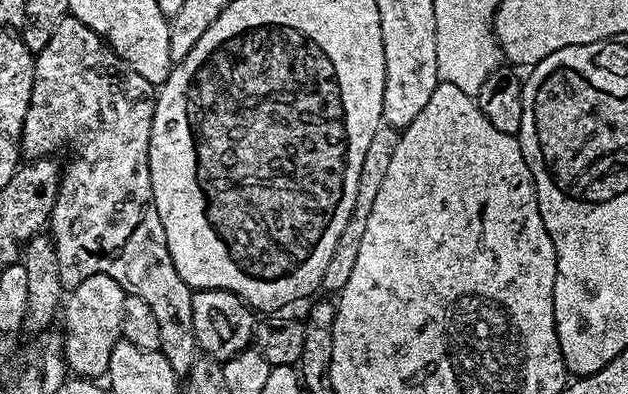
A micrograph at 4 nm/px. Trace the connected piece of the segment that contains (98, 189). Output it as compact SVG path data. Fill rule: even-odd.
M66 16L59 28L55 28L47 48L35 56L31 104L23 120L21 152L29 160L48 158L56 155L56 150L73 153L73 162L60 171L61 182L57 186L57 199L47 227L55 244L62 286L72 288L91 276L102 274L111 276L126 294L134 294L139 300L151 304L151 312L155 312L155 320L159 320L160 352L167 356L177 375L184 376L199 356L195 323L191 320L193 290L183 276L179 276L171 260L167 232L163 220L159 220L159 208L155 208L149 145L156 107L157 90L153 85L143 80L143 76L128 66L105 39L87 28L87 24Z

